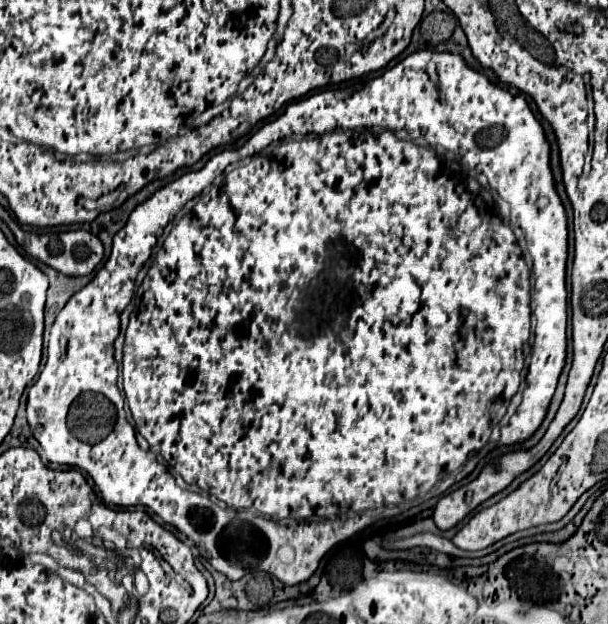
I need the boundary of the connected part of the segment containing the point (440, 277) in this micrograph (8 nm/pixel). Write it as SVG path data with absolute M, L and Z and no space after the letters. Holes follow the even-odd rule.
M416 51L416 53L412 53L412 55L408 55L408 57L406 57L406 59L402 59L402 61L400 61L400 63L396 63L396 65L394 65L394 67L392 67L392 69L388 69L388 71L386 71L386 73L384 73L384 75L380 75L380 77L376 77L376 79L370 79L370 81L366 81L366 83L364 83L364 87L360 87L360 89L354 89L354 87L342 87L342 89L328 89L328 91L322 91L322 93L316 93L316 95L312 95L312 97L308 97L308 99L304 99L304 101L300 101L300 103L292 103L292 105L290 105L290 107L288 107L288 109L286 109L286 111L284 111L284 113L282 113L282 115L280 115L280 116L279 116L279 117L278 117L278 118L277 118L277 119L276 119L276 120L274 120L274 121L273 121L273 122L271 122L271 123L267 123L267 124L266 124L266 125L264 125L264 126L263 126L263 127L262 127L262 128L261 128L261 129L260 129L260 130L258 130L258 131L257 131L257 132L256 132L256 133L254 133L254 134L253 134L253 135L252 135L252 136L251 136L251 137L250 137L250 139L249 139L249 140L248 140L248 141L247 141L247 142L246 142L246 143L245 143L245 144L244 144L244 146L242 146L242 147L239 147L239 148L234 148L234 149L227 149L227 150L225 150L225 151L223 151L223 152L221 152L221 153L220 153L220 155L216 155L216 157L214 157L214 159L212 159L212 163L210 163L210 165L206 165L206 167L204 167L204 169L200 169L200 171L192 171L192 173L186 173L186 175L182 175L182 177L178 177L178 179L176 179L176 181L172 181L172 183L168 183L168 185L166 185L166 187L162 187L162 189L160 189L160 191L156 191L156 193L154 193L154 195L152 195L152 197L150 197L150 199L146 199L146 201L144 201L144 203L140 203L140 205L138 205L138 207L136 207L136 209L134 209L134 211L132 211L132 215L130 215L130 219L128 219L128 223L126 223L126 225L124 225L124 227L122 227L122 229L120 229L120 231L118 231L118 233L116 233L116 235L114 235L114 247L112 247L112 255L110 255L110 257L108 257L108 261L106 261L106 265L104 265L104 267L102 267L102 269L100 269L100 271L98 271L98 273L96 273L96 277L94 277L94 279L92 279L92 281L90 281L90 283L88 283L88 285L86 285L86 287L84 287L84 289L80 289L80 291L78 291L78 293L74 293L74 295L72 295L72 299L70 299L70 301L68 301L68 303L66 303L66 307L64 307L64 309L62 309L62 311L60 311L60 313L58 313L58 315L57 315L57 316L56 316L56 321L54 321L54 323L53 323L53 325L52 325L52 327L51 327L51 331L50 331L50 341L49 341L49 344L48 344L48 361L46 361L46 365L44 365L44 369L42 369L42 371L40 371L40 377L38 377L38 381L36 381L36 385L32 385L32 387L30 387L30 391L28 391L28 405L26 405L26 411L28 411L28 423L30 423L30 429L32 429L32 433L34 433L34 437L36 437L36 439L38 439L38 441L40 441L40 445L42 445L42 449L44 449L44 455L46 455L46 459L48 459L48 461L49 461L49 462L50 462L50 463L52 463L52 464L54 464L54 465L72 465L72 467L80 467L80 469L84 469L84 471L86 471L86 473L90 473L90 477L92 477L92 479L94 479L94 483L96 483L96 485L98 485L98 489L100 489L100 493L102 493L102 497L104 497L104 501L106 501L106 503L112 503L112 505L116 505L116 506L120 506L120 507L131 507L131 508L132 508L132 507L136 507L136 506L142 506L142 505L143 505L143 506L145 506L145 507L147 507L147 508L149 508L149 509L151 509L151 511L152 511L152 512L154 512L154 514L155 514L155 515L157 515L157 516L158 516L158 517L159 517L159 518L160 518L160 520L162 520L162 521L164 521L164 523L168 523L168 525L172 525L172 526L173 526L173 527L176 527L176 529L178 529L178 531L182 531L182 533L184 533L184 535L186 535L186 537L188 537L188 539L190 539L190 541L194 541L194 545L196 545L196 547L200 547L200 549L202 549L202 551L204 551L204 553L206 553L206 559L208 559L208 561L210 561L210 563L212 563L212 567L214 567L214 569L216 569L216 571L220 571L220 573L224 573L224 575L226 575L226 577L228 577L228 579L230 579L230 581L238 581L238 579L240 579L240 577L242 577L242 575L246 575L246 573L250 573L250 571L266 571L266 573L270 573L270 575L274 575L274 577L278 577L278 579L280 579L280 581L282 581L282 583L284 583L284 585L296 585L296 583L302 583L302 581L306 581L306 579L308 579L308 577L310 577L310 575L312 575L312 573L314 573L314 571L316 571L316 567L318 567L318 563L320 563L320 559L322 559L322 557L324 557L324 555L326 555L326 553L328 553L328 551L330 551L330 549L332 549L332 547L334 547L334 545L336 545L336 543L342 543L342 541L346 541L346 539L350 539L350 537L352 537L352 535L356 535L356 533L360 533L360 531L362 531L362 529L364 529L364 527L368 527L368 525L372 525L372 523L374 523L374 517L368 517L368 515L360 515L360 517L358 517L358 519L356 519L356 521L352 521L352 519L348 519L348 521L344 521L344 523L342 523L342 519L333 519L333 518L335 518L335 517L336 517L336 516L334 516L334 515L343 515L343 514L345 514L345 508L349 508L349 509L352 509L352 510L354 510L354 511L364 511L364 509L376 509L376 507L384 507L384 505L398 505L398 503L404 503L404 501L408 501L408 499L414 499L414 497L416 497L416 495L420 495L420 493L424 493L424 491L428 491L428 489L430 489L430 487L432 487L432 485L434 485L434 483L436 483L436 481L440 481L440 479L442 479L442 477L444 477L444 475L448 475L448 473L452 473L452 471L456 471L456 469L458 469L458 467L460 467L460 465L462 465L462 463L466 463L466 459L468 459L468 457L470 457L470 453L474 453L474 451L478 451L478 449L482 449L482 447L484 447L484 443L486 443L486 441L488 441L488 437L490 437L490 431L492 431L492 427L494 427L494 423L498 423L498 421L500 421L500 417L502 417L502 415L504 415L504 413L506 413L506 407L508 407L508 401L510 401L510 397L512 397L512 395L514 395L514 393L516 393L516 391L518 391L518 385L520 385L520 371L522 371L522 367L524 367L524 359L526 359L526 355L528 355L528 353L530 353L530 343L528 343L528 339L530 339L530 313L532 313L532 311L530 311L530 271L528 271L528 267L526 267L526 263L524 263L524 261L522 261L522 255L520 255L520 247L518 247L518 245L516 245L516 237L514 237L514 233L512 233L512 229L510 229L510 225L508 225L508 221L506 221L506 219L504 219L504 217L502 217L502 213L500 213L500 209L498 209L498 201L496 201L496 196L499 196L499 197L501 197L501 198L502 198L502 199L506 199L506 201L508 201L508 205L510 205L510 211L512 211L512 213L510 213L510 219L512 219L512 225L516 225L516 227L520 227L520 229L522 229L522 231L524 231L524 235L526 235L526 245L527 245L527 248L528 248L528 251L530 251L530 255L532 255L532 277L534 277L534 285L532 285L532 299L534 299L534 301L536 301L536 307L534 307L534 315L536 315L536 331L534 331L534 335L536 335L536 337L534 337L534 347L532 347L532 361L530 361L530 367L528 367L528 385L526 385L526 389L524 389L524 397L522 397L522 403L520 403L520 405L518 405L518 409L516 409L516 413L514 413L514 415L512 415L512 417L510 417L510 421L508 421L508 425L504 425L504 427L500 427L500 439L502 439L502 443L518 443L518 441L524 441L524 439L526 439L526 437L530 437L530 435L532 435L532 433L534 433L534 431L536 431L536 429L538 429L538 427L540 427L540 423L542 423L542 419L544 419L544 415L546 415L546 409L548 409L548 403L550 403L550 399L552 399L552 395L554 395L554 389L556 389L556 381L558 381L558 377L560 377L560 371L562 371L562 367L564 367L564 363L566 363L566 257L568 257L568 229L566 229L566 211L564 211L564 207L562 207L562 201L560 201L560 197L558 197L558 193L556 193L556 187L554 187L554 179L552 179L552 171L550 171L550 145L548 145L548 141L546 141L546 137L544 137L544 131L542 131L542 125L540 125L540 123L538 123L538 119L536 119L536 117L534 117L534 113L532 113L532 111L530 111L530 107L528 107L528 103L526 103L526 99L524 99L524 95L520 95L520 93L514 93L514 91L512 91L512 89L506 89L506 87L502 87L502 85L498 85L498 83L494 83L494 81L492 81L492 79L490 79L490 77L488 77L488 75L484 75L484 73L478 73L478 71L474 71L474 69L470 69L470 67L468 67L468 65L466 65L466 63L464 63L464 59L462 59L462 57L460 57L460 55L456 55L456 53L436 53L436 51ZM246 157L250 157L250 163L248 163L248 165L244 165L244 167L236 167L236 169L234 169L234 171L230 171L230 173L226 173L226 169L228 169L228 165L234 165L234 163L238 163L238 161L240 161L240 159L246 159ZM476 175L486 175L486 177L488 177L488 183L490 183L490 187L492 187L492 189L496 189L496 191L492 191L492 189L490 189L490 187L486 187L486 185L480 185L480 183L478 183L478 179L476 179ZM196 195L198 195L198 197L200 197L200 201L198 201L198 203L196 203L196 207L194 207L194 211L192 211L192 213L190 213L190 215L186 215L186 217L184 217L184 219L182 219L182 221L180 221L180 223L178 223L178 225L174 225L174 229L172 229L172 233L170 233L170 235L168 235L168 237L166 237L166 241L164 241L164 245L162 245L162 249L160 249L160 251L158 251L158 255L156 255L156 252L154 252L154 253L153 253L153 254L152 254L152 249L154 249L154 243L158 243L158 237L160 237L160 235L162 235L162 231L164 231L164 227L166 227L166 225L168 225L168 223L170 223L170 221L172 221L172 219L174 219L174 217L176 217L176 215L178 215L178 213L180 213L180 209L182 209L182 207L184 207L184 205L186 205L186 203L188 203L188 201L190 201L190 199L192 199L192 197L196 197ZM136 275L137 275L137 277L145 277L145 276L146 276L146 279L144 279L144 281L142 281L142 285L140 285L140 287L138 287L138 291L136 291L136 297L134 297L134 309L132 309L132 315L130 315L130 317L129 317L129 315L128 315L128 314L129 314L129 312L130 312L130 310L127 310L127 311L126 311L126 312L125 312L125 314L127 314L127 315L126 315L126 317L123 317L123 316L122 316L122 315L120 315L120 313L122 313L122 311L124 311L124 309L126 309L126 307L128 307L128 303L130 303L130 299L132 299L132 295L134 295L134 281L136 281ZM122 377L124 377L124 393L126 393L126 399L128 399L128 405L130 405L130 411L132 411L132 417L134 417L134 421L136 421L136 427L138 427L138 433L142 433L142 435L144 435L144 437L146 437L146 441L148 441L148 443L150 443L150 449L152 449L152 451L154 451L154 453L158 453L158 455L162 455L162 457L164 457L164 459L166 459L166 462L165 462L165 461L163 461L163 463L164 463L164 464L166 464L166 463L168 463L168 465L170 465L170 467L172 467L172 469L174 469L174 471L176 471L176 473L178 473L178 475L182 475L182 479L184 479L184 481L186 481L186 483L192 483L192 485L198 485L198 487L200 487L200 489L202 489L202 491L206 491L206 493L208 493L208 495L226 495L226 499L234 499L234 503L238 503L238 499L250 499L250 503L254 503L254 507L262 507L262 511L270 511L270 517L276 517L276 519L284 519L284 520L282 520L282 521L281 521L281 523L278 523L278 521L274 521L274 519L270 519L270 517L264 517L264 515L256 515L256 513L254 513L254 515L252 515L252 513L248 513L248 511L246 511L246 513L242 513L242 511L240 511L240 509L232 509L232 507L226 507L226 509L222 509L222 507L220 507L220 505L216 505L216 504L215 504L215 503L213 503L213 502L212 502L212 501L211 501L211 500L210 500L210 498L209 498L209 496L207 496L207 495L206 495L206 494L203 494L203 495L202 495L202 493L192 493L192 491L184 491L184 489L180 489L180 487L176 487L176 481L174 481L174 477L172 477L172 475L170 475L170 473L168 473L168 469L166 469L166 467L164 467L164 465L162 465L162 463L158 463L158 461L156 461L156 455L154 455L154 453L148 453L148 451L144 451L144 449L140 449L140 446L143 446L143 447L146 447L146 446L148 446L148 445L147 445L147 444L146 444L146 441L145 441L145 440L144 440L144 439L143 439L143 440L141 440L141 444L140 444L140 442L139 442L139 445L138 445L138 438L137 438L137 437L136 437L136 429L134 429L134 425L132 425L132 423L128 423L128 421L126 421L126 411L124 411L124 397L122 397L122 395L120 395L120 391L121 391L121 392L123 392L123 379L122 379ZM208 507L209 507L209 509L210 509L210 512L211 512L211 515L214 515L214 519L213 519L213 520L212 520L212 519L211 519L211 520L210 520L210 515L206 515L206 508L208 508ZM286 517L294 517L294 519L312 519L312 517L320 517L320 519L314 519L314 521L295 521L295 520L294 520L294 519L286 519ZM246 519L248 519L248 521L250 521L250 523L252 523L252 525L254 525L254 527L232 527L232 525L234 525L234 523L236 523L236 521L246 521Z

